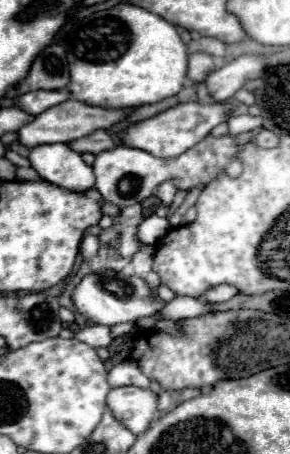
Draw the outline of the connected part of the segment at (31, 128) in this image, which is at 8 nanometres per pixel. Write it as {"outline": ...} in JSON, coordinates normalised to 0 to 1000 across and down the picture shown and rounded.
{"outline":[[[231,220],[231,225],[210,225],[155,247],[141,247],[114,269],[86,273],[79,282],[66,282],[59,291],[59,304],[79,322],[93,322],[100,330],[121,326],[121,322],[141,322],[141,317],[190,317],[190,313],[245,313],[245,308],[266,308],[266,304],[286,304],[300,300],[307,291],[321,286],[341,286],[341,282],[376,282],[403,269],[417,269],[417,260],[431,256],[438,247],[431,242],[376,242],[376,238],[341,238],[341,233],[307,233],[307,229],[286,229],[286,225],[266,225],[266,220]]]}

